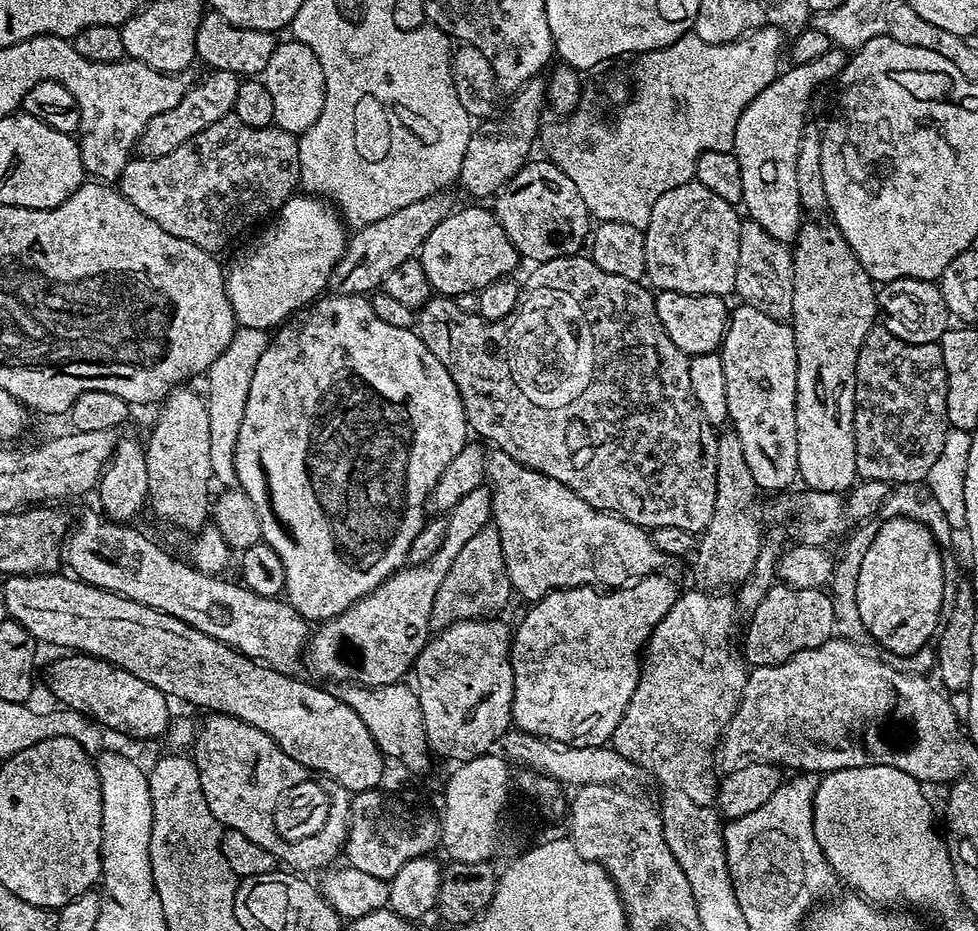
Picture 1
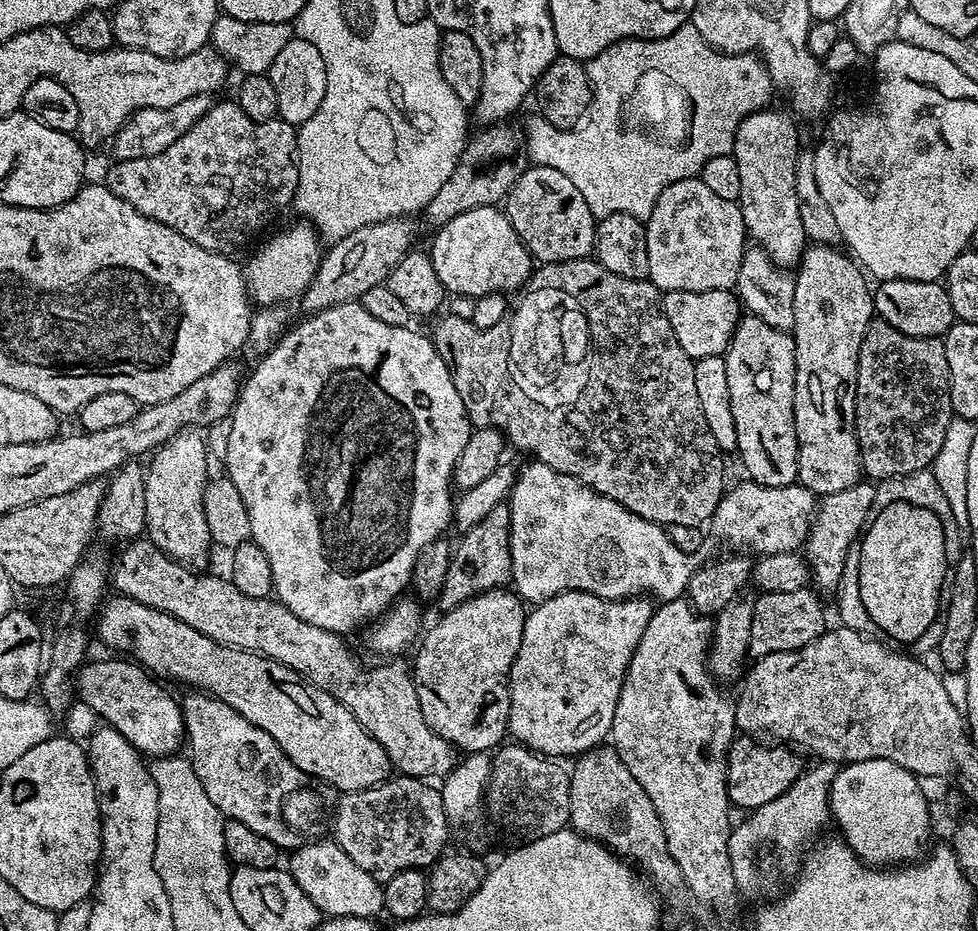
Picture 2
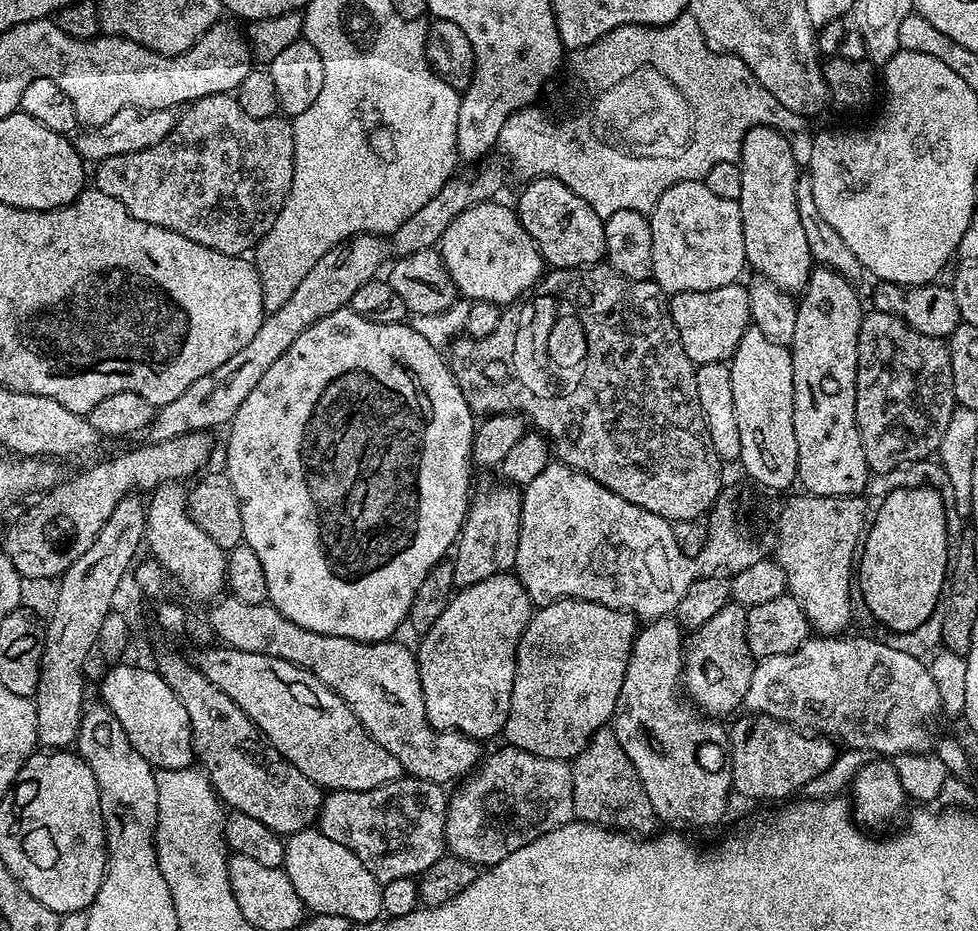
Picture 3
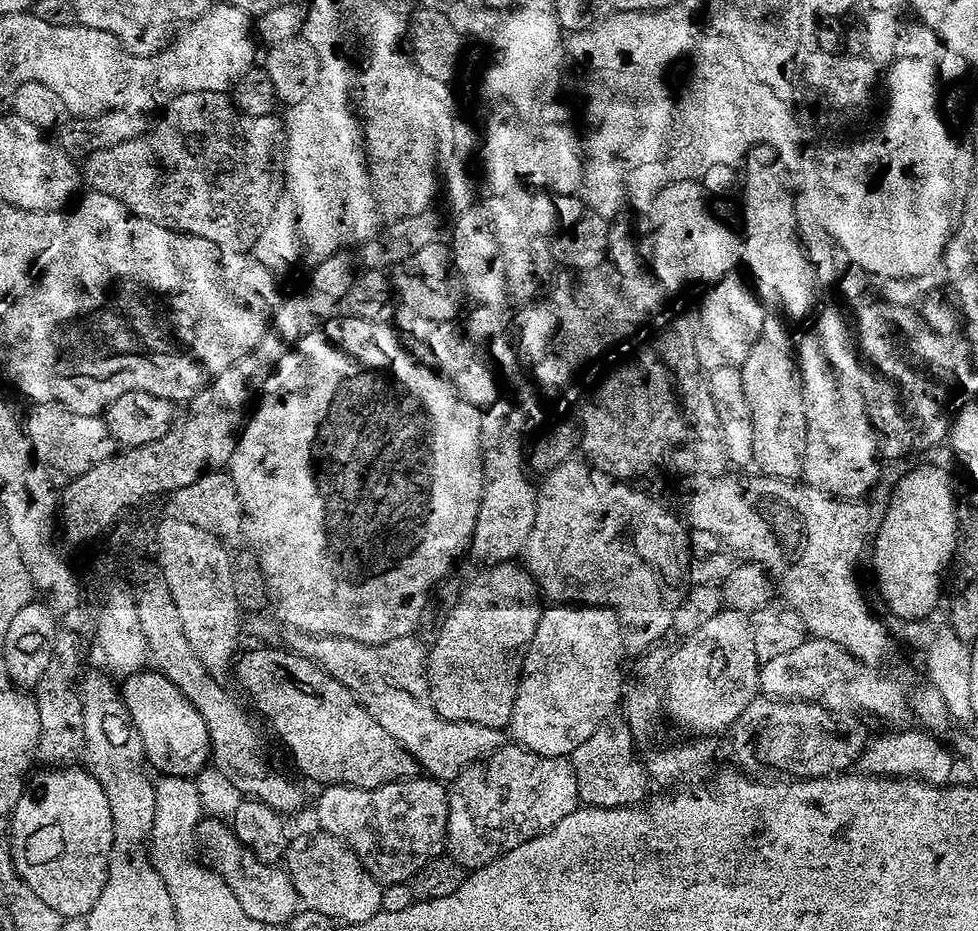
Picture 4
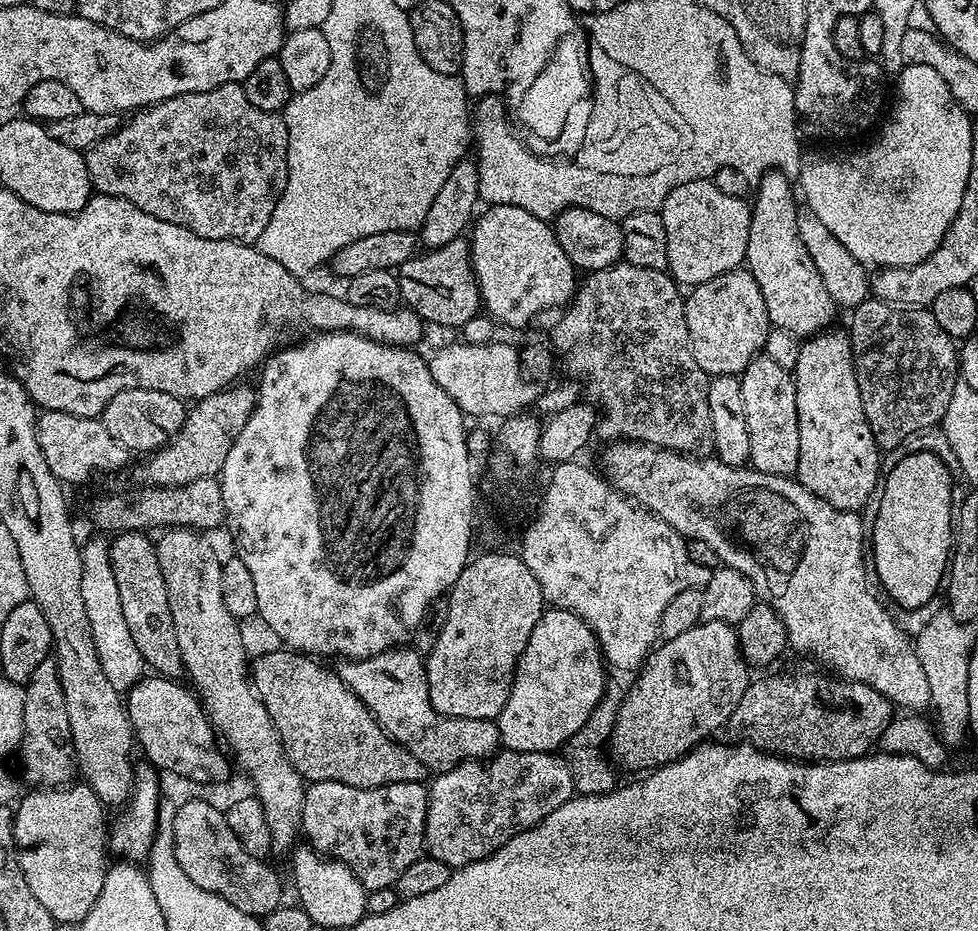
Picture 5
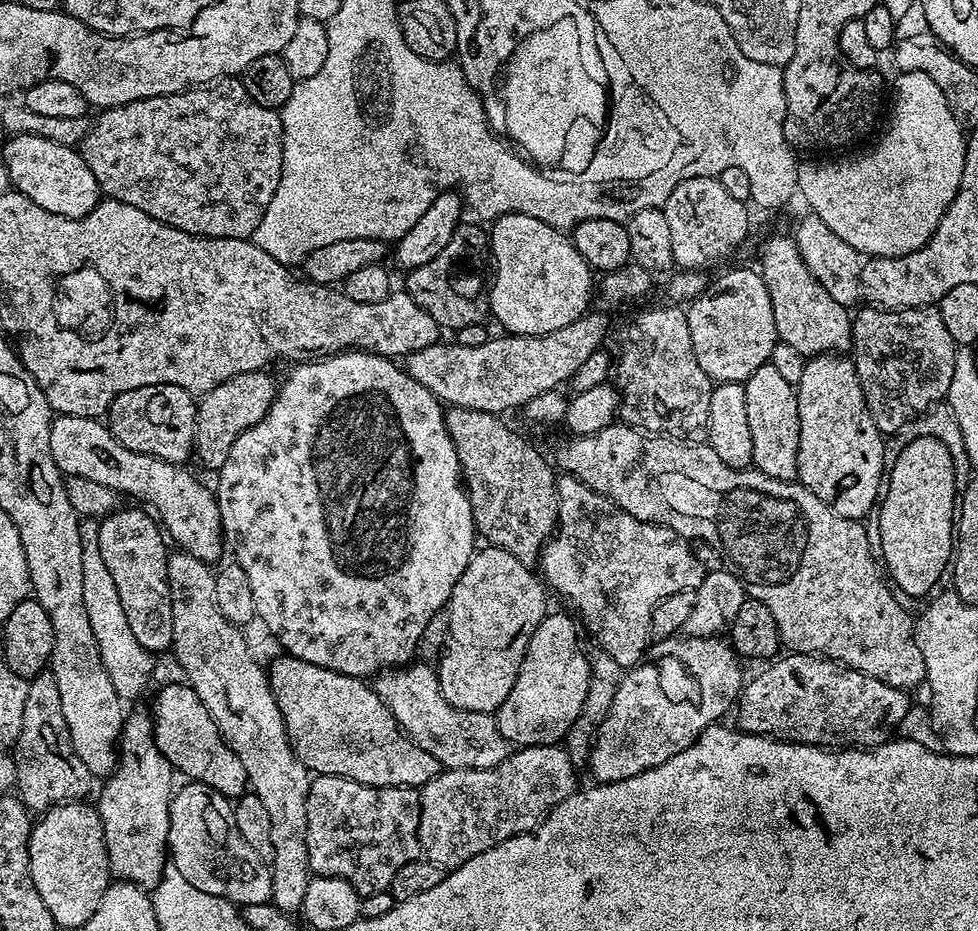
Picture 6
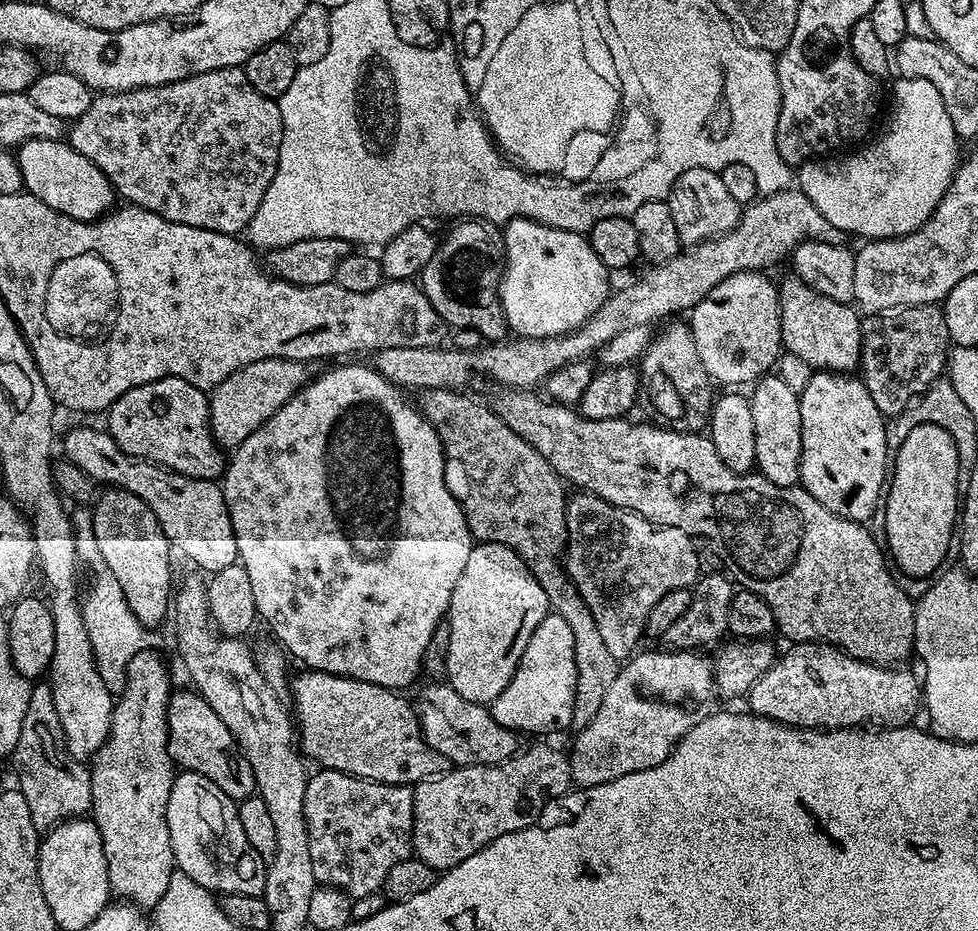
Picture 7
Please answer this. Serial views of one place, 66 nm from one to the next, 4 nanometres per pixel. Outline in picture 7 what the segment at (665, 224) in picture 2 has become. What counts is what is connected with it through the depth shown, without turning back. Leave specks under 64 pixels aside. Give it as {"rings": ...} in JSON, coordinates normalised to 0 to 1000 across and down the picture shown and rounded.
{"rings":[[[725,180],[701,183],[687,201],[682,217],[685,230],[689,230],[689,241],[693,243],[693,256],[699,264],[719,262],[721,258],[731,258],[742,251],[755,240],[759,227],[759,221],[743,206],[735,185],[727,185]]]}

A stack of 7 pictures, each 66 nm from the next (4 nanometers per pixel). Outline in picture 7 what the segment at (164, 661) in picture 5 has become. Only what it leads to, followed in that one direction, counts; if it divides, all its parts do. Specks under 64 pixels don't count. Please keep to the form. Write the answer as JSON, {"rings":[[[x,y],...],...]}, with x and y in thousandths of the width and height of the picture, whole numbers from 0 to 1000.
{"rings":[[[111,523],[101,530],[93,549],[101,594],[111,609],[112,617],[121,621],[121,628],[128,638],[130,650],[148,677],[162,673],[167,668],[168,661],[171,657],[173,661],[174,646],[178,640],[178,626],[176,627],[178,590],[173,584],[170,574],[166,574],[166,565],[162,565],[162,556],[157,556],[157,548],[153,548],[153,544],[145,539],[145,535],[133,531],[128,524]]]}

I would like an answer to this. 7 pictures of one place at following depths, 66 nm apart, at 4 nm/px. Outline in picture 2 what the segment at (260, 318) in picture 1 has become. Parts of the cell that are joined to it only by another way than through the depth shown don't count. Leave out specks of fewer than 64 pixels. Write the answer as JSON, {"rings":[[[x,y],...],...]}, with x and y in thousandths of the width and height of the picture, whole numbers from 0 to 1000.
{"rings":[[[306,238],[300,243],[296,249],[290,249],[287,253],[278,253],[258,276],[254,279],[254,288],[248,289],[247,295],[254,306],[255,319],[263,328],[279,328],[287,324],[303,324],[311,317],[313,310],[317,307],[323,291],[327,286],[327,276],[329,274],[328,255],[322,245],[314,238]]]}

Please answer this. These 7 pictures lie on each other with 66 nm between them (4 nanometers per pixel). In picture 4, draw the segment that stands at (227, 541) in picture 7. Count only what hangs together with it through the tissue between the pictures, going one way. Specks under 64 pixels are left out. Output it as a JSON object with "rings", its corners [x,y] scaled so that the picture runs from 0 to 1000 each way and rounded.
{"rings":[[[33,434],[30,439],[29,448],[24,448],[22,459],[29,468],[34,491],[46,504],[54,508],[62,507],[65,513],[73,513],[119,489],[120,475],[102,447],[76,445],[76,440],[67,440],[61,434]]]}

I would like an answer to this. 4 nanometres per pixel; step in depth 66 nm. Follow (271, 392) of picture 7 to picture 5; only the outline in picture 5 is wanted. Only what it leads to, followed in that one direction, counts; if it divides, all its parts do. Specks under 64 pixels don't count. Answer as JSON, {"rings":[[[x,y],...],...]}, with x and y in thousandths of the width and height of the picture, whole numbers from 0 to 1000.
{"rings":[[[245,415],[227,417],[199,431],[191,439],[186,462],[176,472],[176,476],[154,487],[150,491],[151,498],[144,501],[143,511],[148,521],[177,524],[200,515],[224,512],[231,488],[235,488],[235,479],[239,479],[239,470],[247,466],[247,458],[252,458],[256,445],[262,439],[263,418],[241,416]]]}

